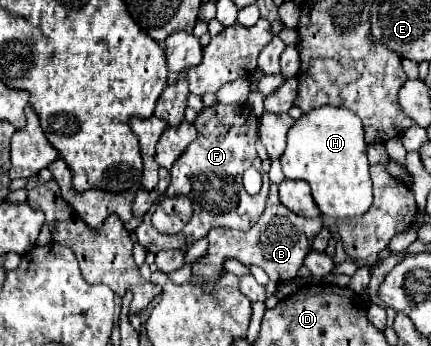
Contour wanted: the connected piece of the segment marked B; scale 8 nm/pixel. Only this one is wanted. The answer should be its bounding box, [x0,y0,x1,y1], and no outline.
[192,184,322,282]

